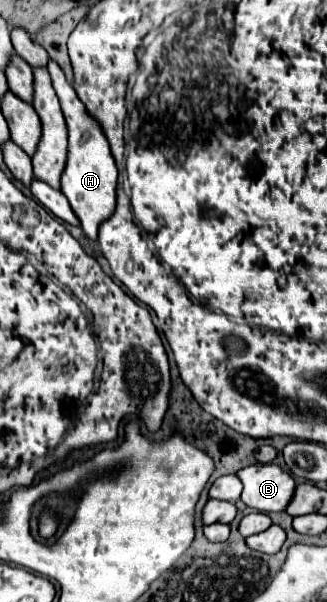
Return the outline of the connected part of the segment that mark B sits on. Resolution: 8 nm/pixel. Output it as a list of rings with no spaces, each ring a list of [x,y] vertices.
[[[275,463],[251,465],[237,473],[243,481],[241,499],[261,513],[285,511],[295,493],[295,479]]]

